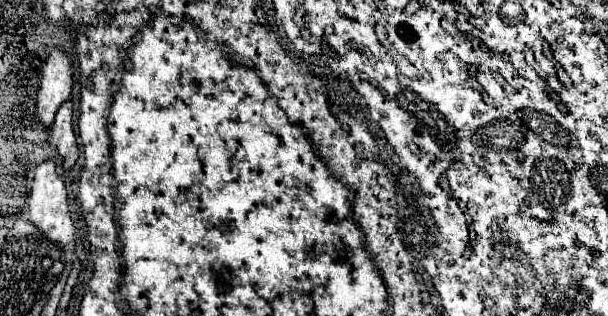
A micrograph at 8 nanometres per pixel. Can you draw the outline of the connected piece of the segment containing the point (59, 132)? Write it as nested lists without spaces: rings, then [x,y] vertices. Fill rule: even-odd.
[[[66,101],[58,109],[56,121],[50,127],[48,143],[62,157],[62,167],[64,169],[70,169],[76,163],[76,159],[78,159],[78,147],[76,147],[76,135],[74,135],[74,129],[72,129],[72,103],[70,101]]]

